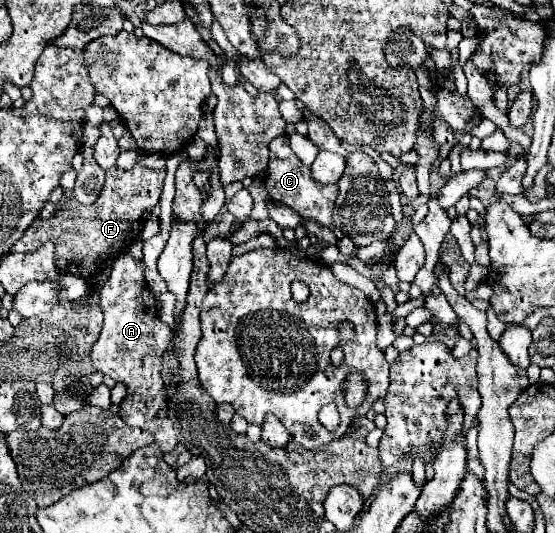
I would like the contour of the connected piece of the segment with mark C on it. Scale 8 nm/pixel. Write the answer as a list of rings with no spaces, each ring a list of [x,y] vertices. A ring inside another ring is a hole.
[[[275,137],[269,145],[269,163],[267,163],[267,177],[265,177],[265,187],[269,191],[269,199],[273,203],[283,203],[297,211],[303,219],[317,221],[321,225],[333,227],[333,207],[335,199],[339,193],[337,185],[323,185],[311,177],[311,169],[305,167],[297,155],[289,147],[287,137]]]

